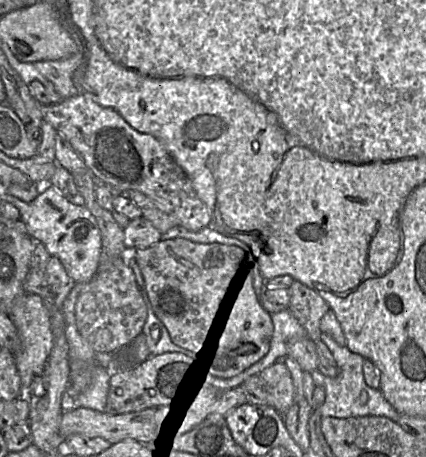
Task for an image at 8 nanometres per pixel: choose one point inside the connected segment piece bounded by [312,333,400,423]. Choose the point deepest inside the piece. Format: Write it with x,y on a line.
347,395

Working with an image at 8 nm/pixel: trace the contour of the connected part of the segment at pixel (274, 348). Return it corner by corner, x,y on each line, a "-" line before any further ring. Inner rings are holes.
289,310
272,313
274,333
270,343
270,350
259,362
244,371
245,377
250,379
268,367
284,362
288,356
289,345
293,340
306,337
306,331

